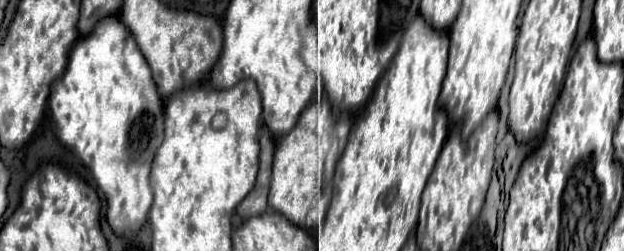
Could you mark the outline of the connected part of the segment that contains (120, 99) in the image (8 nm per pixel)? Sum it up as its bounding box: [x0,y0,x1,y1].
[50,16,162,234]

